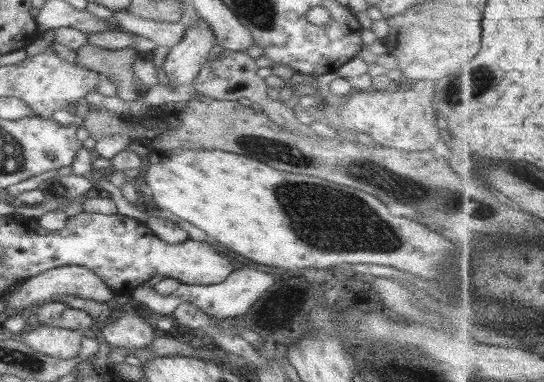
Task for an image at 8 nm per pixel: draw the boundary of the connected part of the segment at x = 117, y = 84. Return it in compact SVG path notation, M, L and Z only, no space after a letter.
M86 42L75 50L76 61L79 69L86 68L106 75L114 84L115 97L129 103L140 98L136 91L136 83L129 67L138 56L138 51L133 48L105 50L97 48Z

